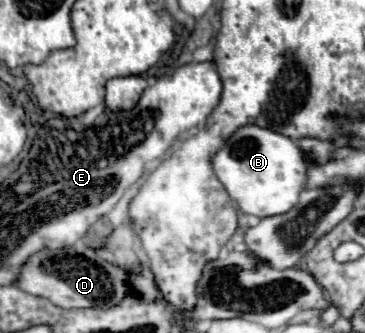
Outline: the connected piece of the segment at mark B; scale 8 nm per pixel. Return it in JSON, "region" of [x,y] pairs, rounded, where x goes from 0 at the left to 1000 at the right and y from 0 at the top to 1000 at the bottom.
{"region":[[[668,378],[592,462],[586,517],[668,643],[729,655],[811,619],[822,577],[838,565],[844,486],[800,414],[712,378]]]}

